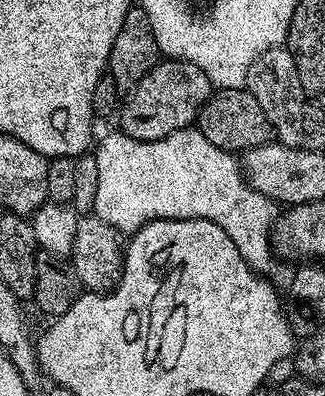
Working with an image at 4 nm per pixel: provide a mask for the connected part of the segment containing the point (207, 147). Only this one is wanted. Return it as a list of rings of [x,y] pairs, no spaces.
[[[197,126],[189,128],[181,128],[172,134],[168,134],[168,138],[160,138],[152,142],[144,142],[136,138],[128,138],[122,131],[114,130],[111,136],[106,136],[98,144],[98,149],[93,153],[96,158],[96,167],[100,173],[96,182],[96,202],[94,203],[94,212],[104,222],[108,222],[108,226],[112,226],[117,232],[123,234],[133,234],[139,232],[151,220],[207,220],[216,226],[220,226],[220,230],[224,230],[224,234],[228,234],[228,238],[232,238],[232,243],[236,245],[236,250],[240,250],[240,258],[244,258],[244,262],[248,262],[250,269],[259,274],[266,274],[270,268],[270,231],[274,228],[274,219],[277,218],[278,212],[275,201],[268,199],[264,194],[260,194],[260,190],[256,190],[250,185],[250,181],[246,179],[239,157],[232,152],[225,152],[223,148],[212,146],[212,142],[208,142],[208,138],[204,138],[204,134]]]

